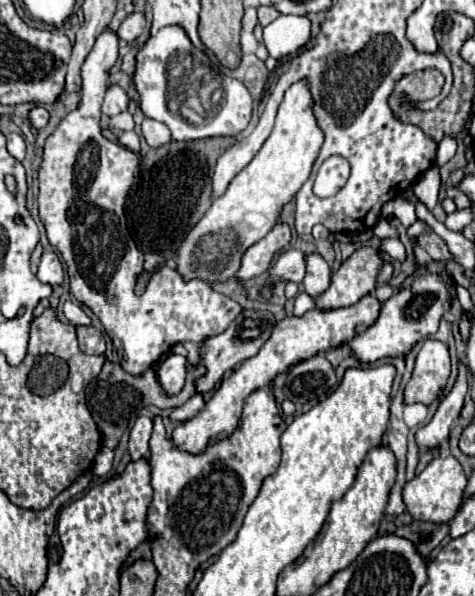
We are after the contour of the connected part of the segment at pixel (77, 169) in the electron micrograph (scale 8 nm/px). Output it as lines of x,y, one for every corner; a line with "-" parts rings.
105,28
85,58
81,66
81,78
83,78
83,104
81,108
69,112
59,126
47,136
43,146
43,160
37,174
39,180
39,216
45,224
47,238
51,246
63,256
65,264
69,266
69,282
71,282
71,294
85,306
93,310
93,314
99,318
103,328
107,330
113,346
117,348
117,354
121,358
121,366
125,372
133,376
141,376
147,372
155,362
165,356
173,344
187,342
187,340
203,340
215,334
221,334
243,310
235,300
227,298
221,292
215,292
211,286
207,286
201,280
183,282
181,274
173,268
169,270
157,270
147,290
137,296
135,286
137,276
143,272
144,253
137,250
125,222
125,200
129,194
129,188
135,180
135,168
139,168
139,156
131,152
129,148
107,140
101,134
99,128
99,116
101,116
101,102
105,96
105,90
109,86
109,70
119,58
119,36

